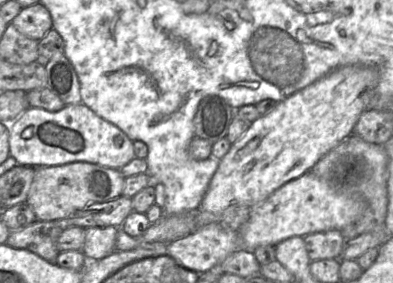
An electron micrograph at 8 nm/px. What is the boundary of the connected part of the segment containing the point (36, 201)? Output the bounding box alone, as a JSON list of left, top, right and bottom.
[26,162,124,221]

